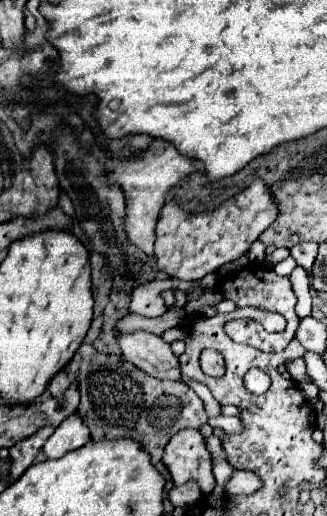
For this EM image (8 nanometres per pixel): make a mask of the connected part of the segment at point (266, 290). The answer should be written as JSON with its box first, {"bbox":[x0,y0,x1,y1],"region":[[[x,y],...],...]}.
{"bbox":[221,263,299,343],"region":[[[251,263],[247,265],[245,269],[241,269],[239,273],[227,277],[223,283],[221,283],[221,293],[225,299],[233,299],[237,303],[237,307],[245,307],[245,305],[257,305],[257,307],[263,307],[263,309],[281,309],[281,315],[287,319],[287,343],[293,339],[293,333],[297,329],[297,323],[299,323],[299,317],[295,313],[295,303],[297,303],[297,297],[291,289],[291,283],[289,279],[283,279],[279,275],[273,273],[273,269],[265,263]]]}

